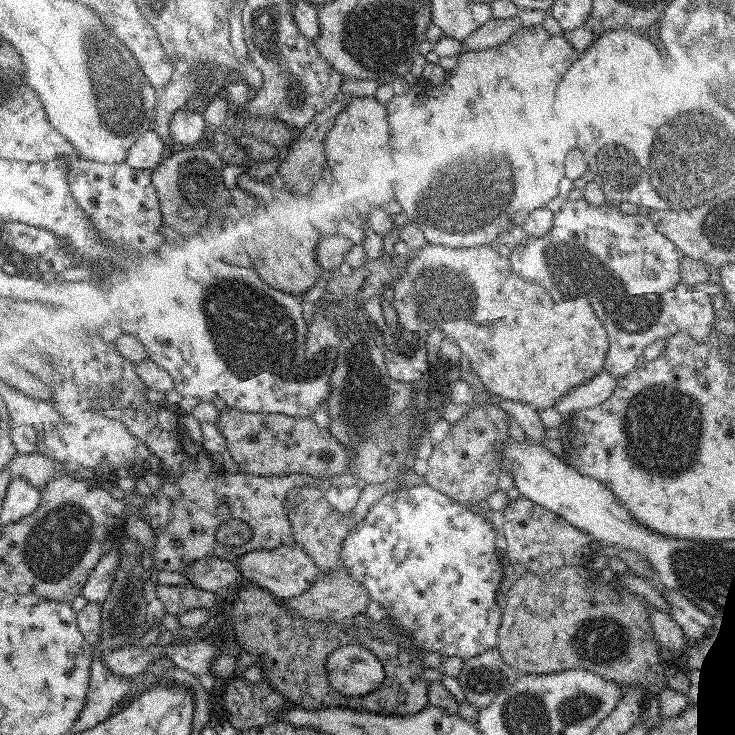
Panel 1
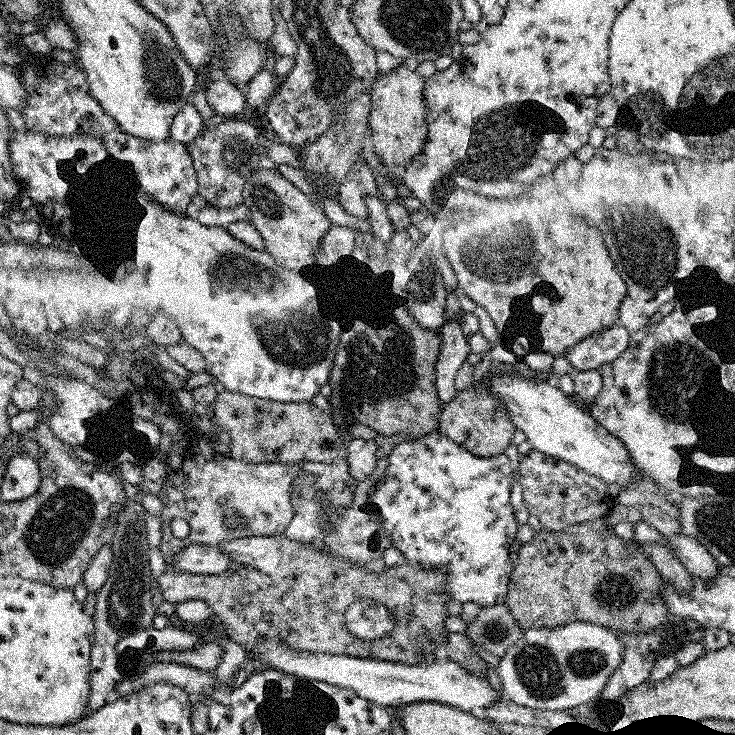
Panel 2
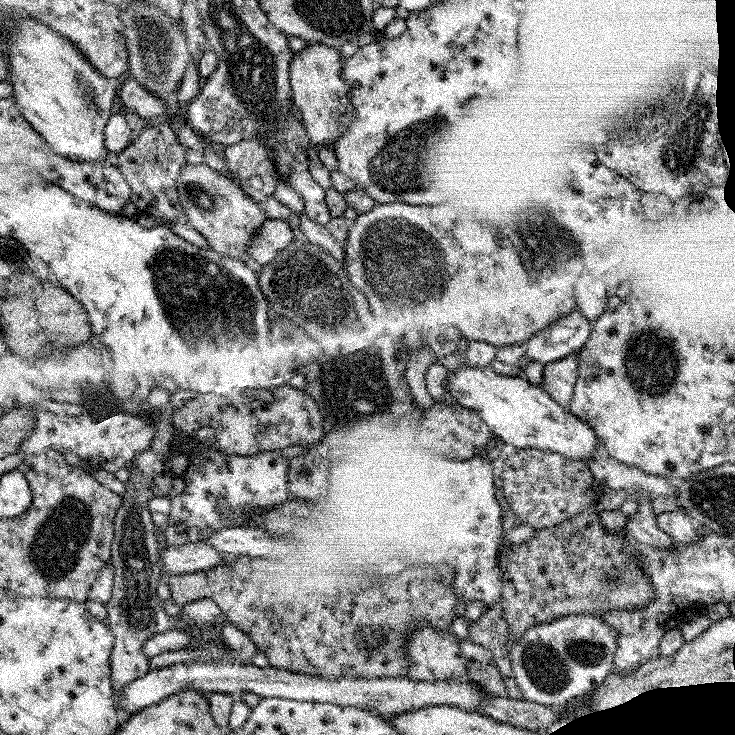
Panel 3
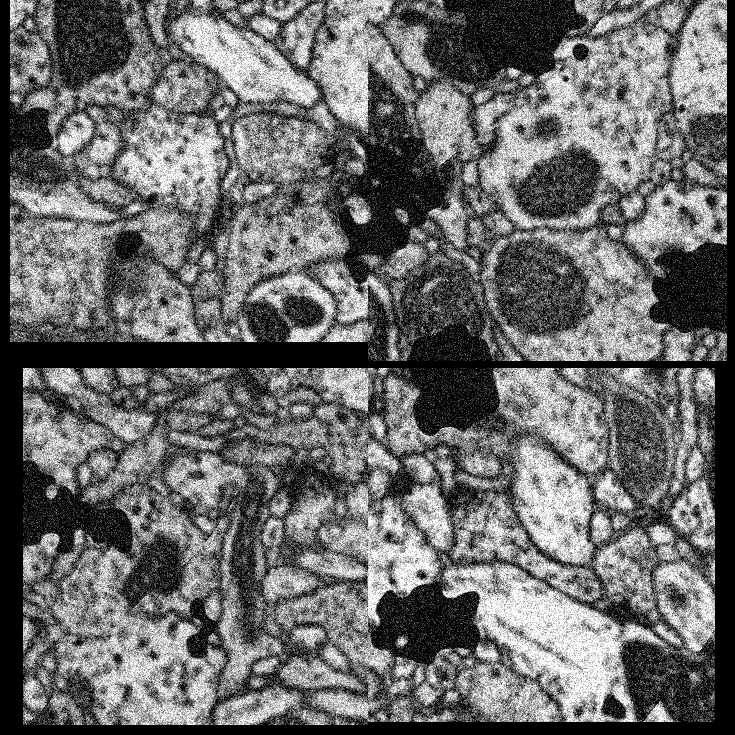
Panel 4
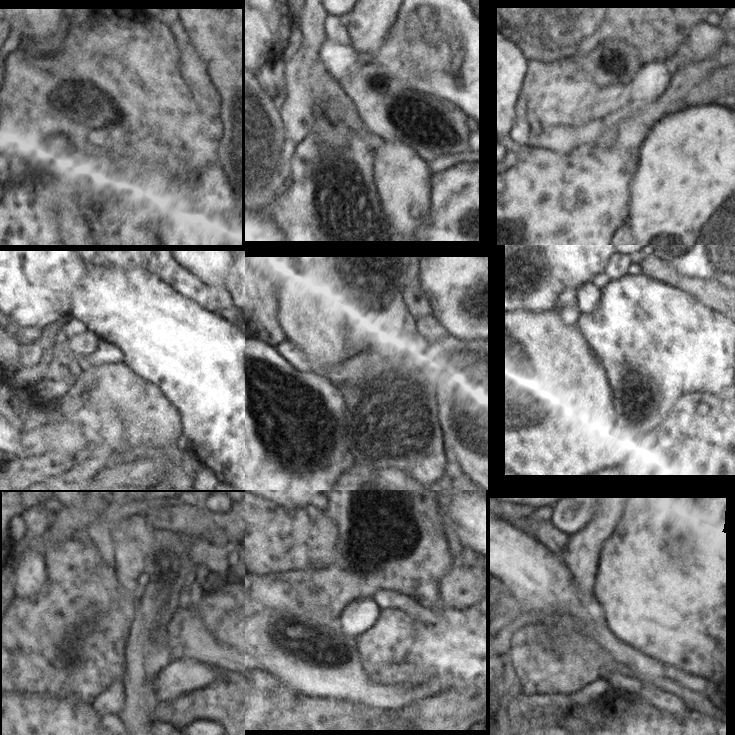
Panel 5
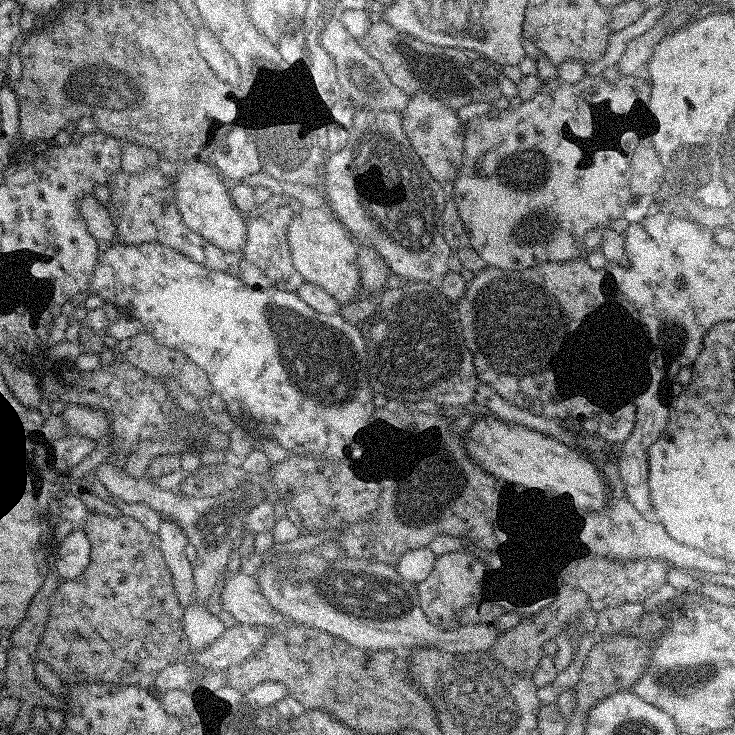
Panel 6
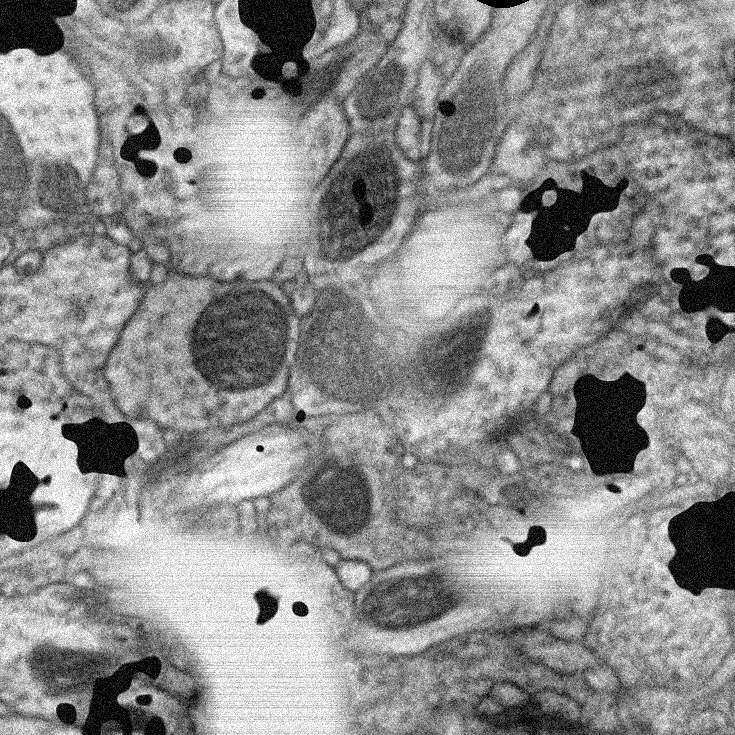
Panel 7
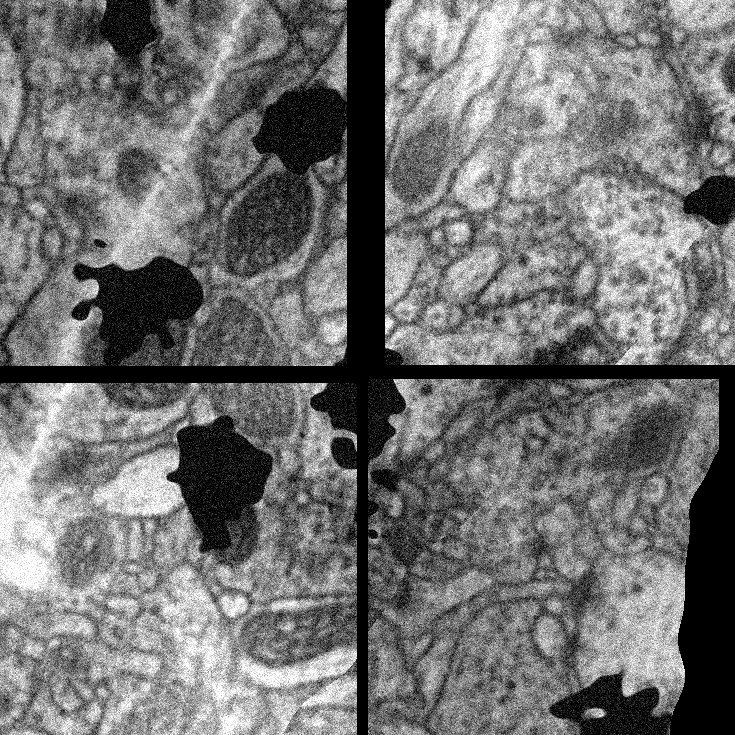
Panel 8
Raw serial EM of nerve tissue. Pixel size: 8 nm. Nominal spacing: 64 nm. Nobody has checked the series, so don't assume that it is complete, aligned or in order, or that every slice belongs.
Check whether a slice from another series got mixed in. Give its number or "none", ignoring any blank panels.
none

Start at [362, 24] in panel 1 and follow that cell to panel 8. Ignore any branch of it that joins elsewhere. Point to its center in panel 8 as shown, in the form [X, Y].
[263, 85]

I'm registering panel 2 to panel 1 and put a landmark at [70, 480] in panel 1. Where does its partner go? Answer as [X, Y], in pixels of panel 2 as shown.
[73, 464]

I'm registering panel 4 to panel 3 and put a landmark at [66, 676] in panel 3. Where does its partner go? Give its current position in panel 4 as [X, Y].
[169, 692]

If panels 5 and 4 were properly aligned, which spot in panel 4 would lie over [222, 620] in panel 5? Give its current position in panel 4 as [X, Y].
[313, 526]

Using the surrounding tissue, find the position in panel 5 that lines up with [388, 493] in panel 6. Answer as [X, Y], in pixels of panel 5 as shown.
[340, 541]

